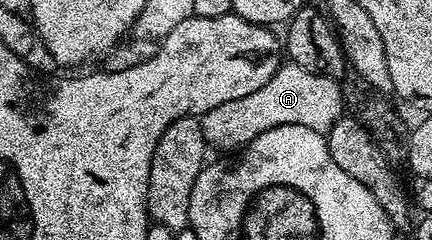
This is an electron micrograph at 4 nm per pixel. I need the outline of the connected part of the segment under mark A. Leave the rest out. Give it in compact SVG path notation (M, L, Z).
M292 62L282 63L261 88L238 100L217 105L200 117L204 140L210 147L232 148L233 140L242 143L255 138L271 127L293 123L309 127L319 134L326 134L344 115L345 103L340 83L320 71L301 68Z

